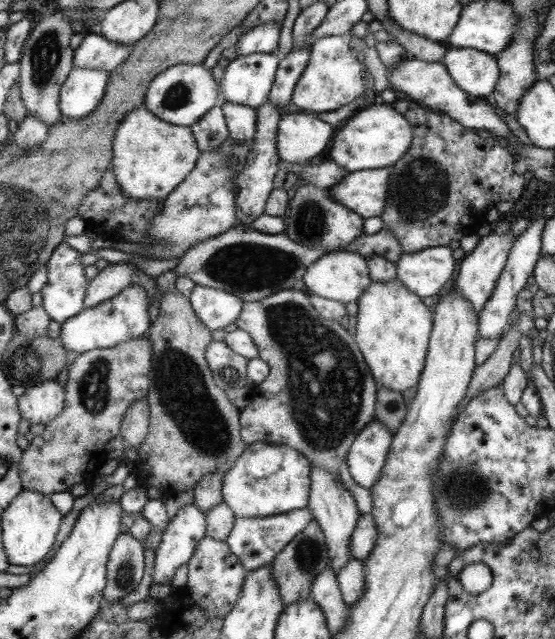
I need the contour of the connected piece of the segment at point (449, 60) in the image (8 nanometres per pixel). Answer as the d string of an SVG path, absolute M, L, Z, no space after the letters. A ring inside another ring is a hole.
M448 47L443 64L454 82L474 98L491 98L501 70L497 57L484 50Z

